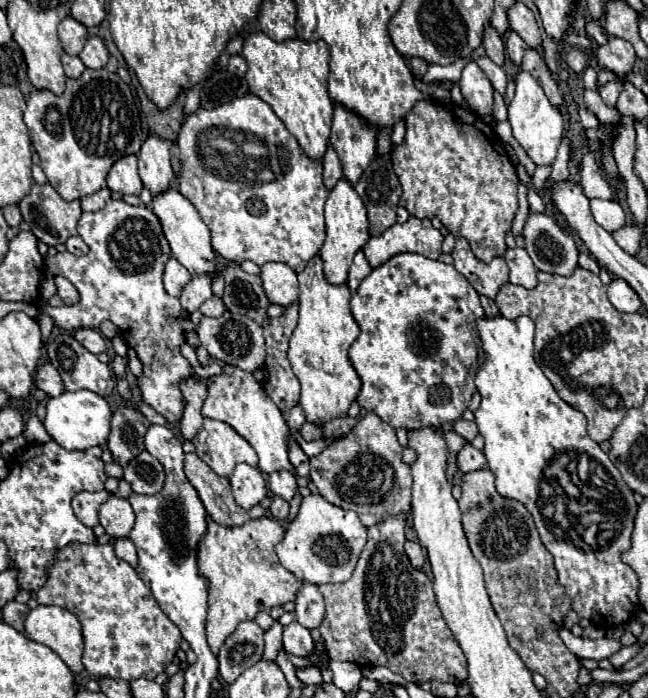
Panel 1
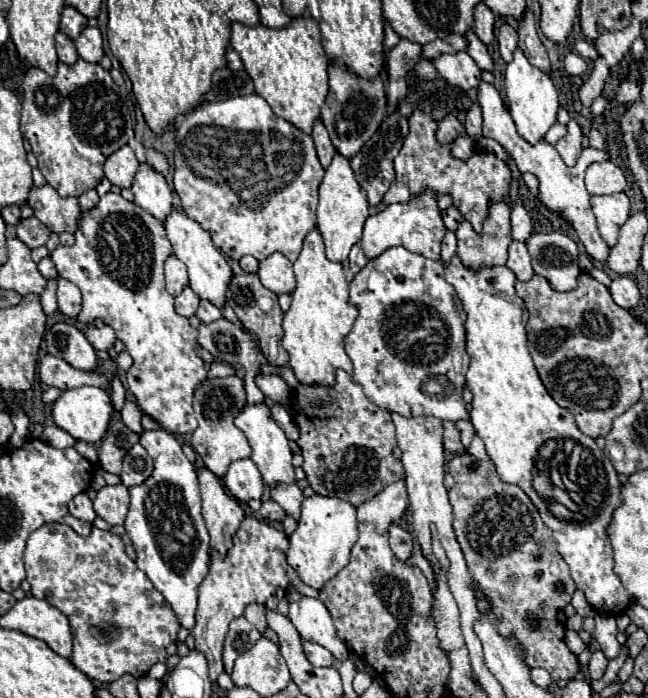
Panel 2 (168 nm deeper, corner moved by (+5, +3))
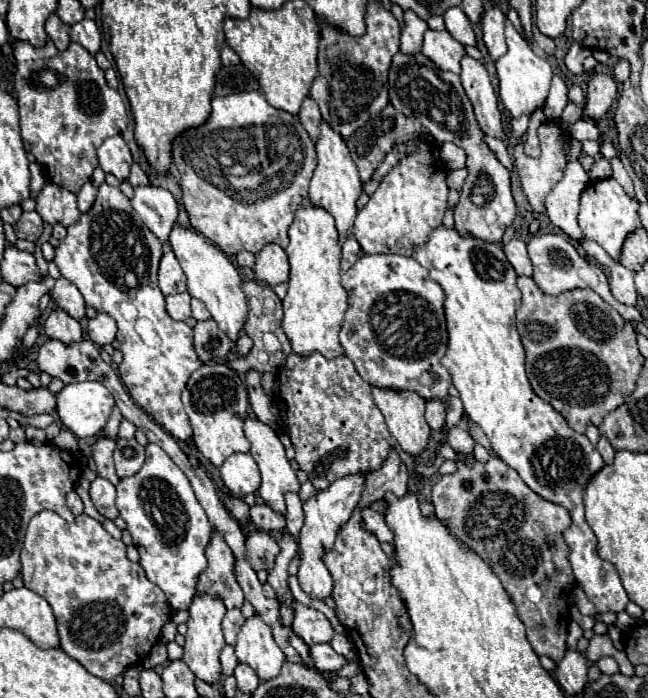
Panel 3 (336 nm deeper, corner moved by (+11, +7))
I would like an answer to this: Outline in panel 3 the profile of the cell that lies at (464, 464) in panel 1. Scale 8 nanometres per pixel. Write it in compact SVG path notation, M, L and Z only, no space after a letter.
M426 401L426 421L432 431L444 431L446 427L446 407L442 401Z

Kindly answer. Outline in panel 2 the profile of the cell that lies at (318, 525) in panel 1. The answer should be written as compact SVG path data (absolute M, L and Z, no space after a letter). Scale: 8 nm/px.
M312 495L302 503L302 517L298 529L290 535L288 563L296 569L302 583L320 591L340 569L350 561L350 549L358 539L356 507L340 497Z

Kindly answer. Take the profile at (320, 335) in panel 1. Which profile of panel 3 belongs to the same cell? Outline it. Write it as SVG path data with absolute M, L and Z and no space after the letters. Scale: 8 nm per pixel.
M308 205L296 211L294 223L288 229L290 243L286 247L290 261L288 293L282 301L284 319L282 331L286 333L292 351L300 357L308 353L322 353L324 357L340 357L344 349L338 343L344 313L348 309L348 295L340 285L340 243L334 219L328 211Z

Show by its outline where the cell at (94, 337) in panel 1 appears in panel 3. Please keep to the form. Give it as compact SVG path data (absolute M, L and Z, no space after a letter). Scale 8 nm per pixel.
M98 313L94 319L88 321L88 339L98 347L112 343L116 335L116 321L110 315Z

